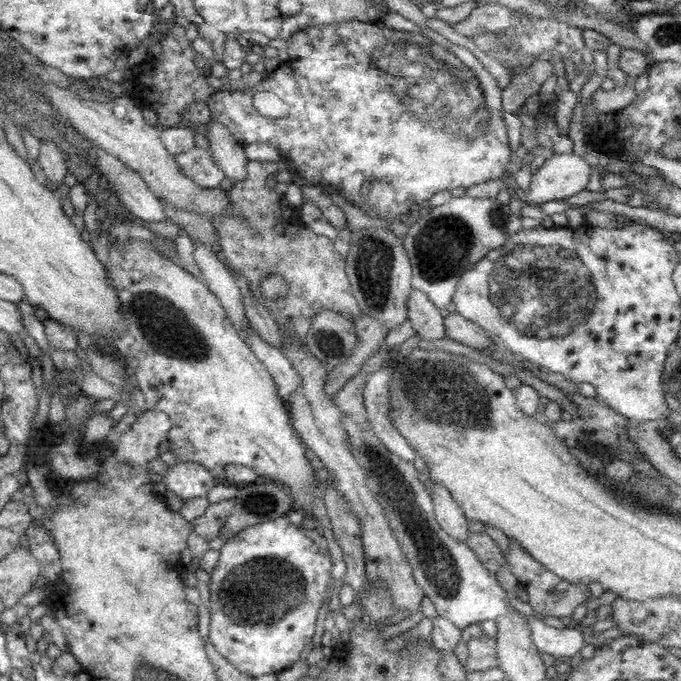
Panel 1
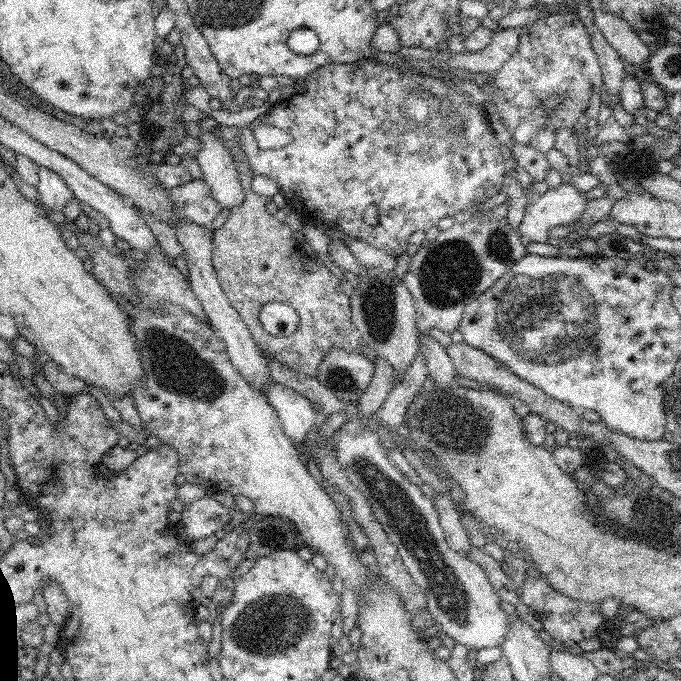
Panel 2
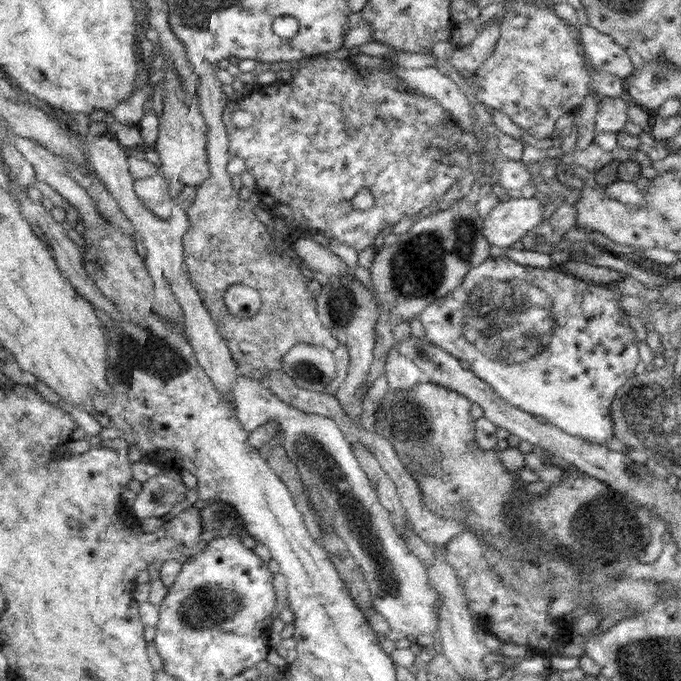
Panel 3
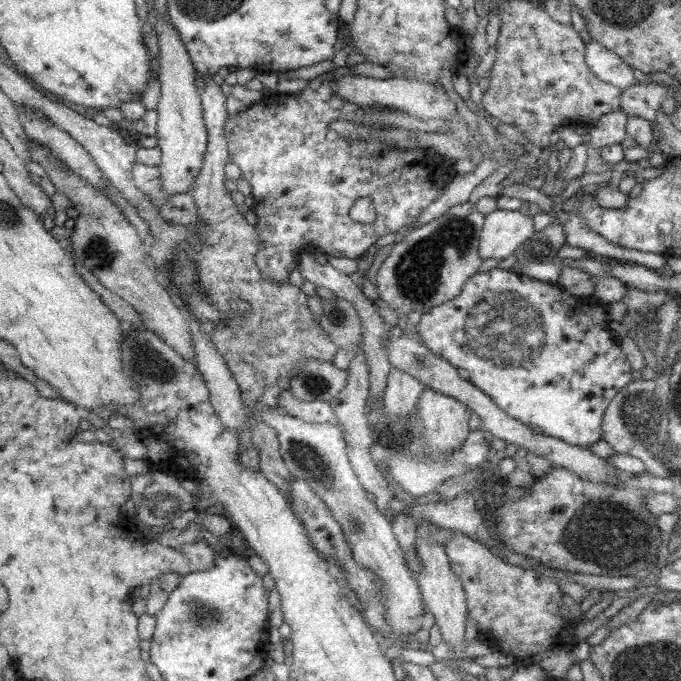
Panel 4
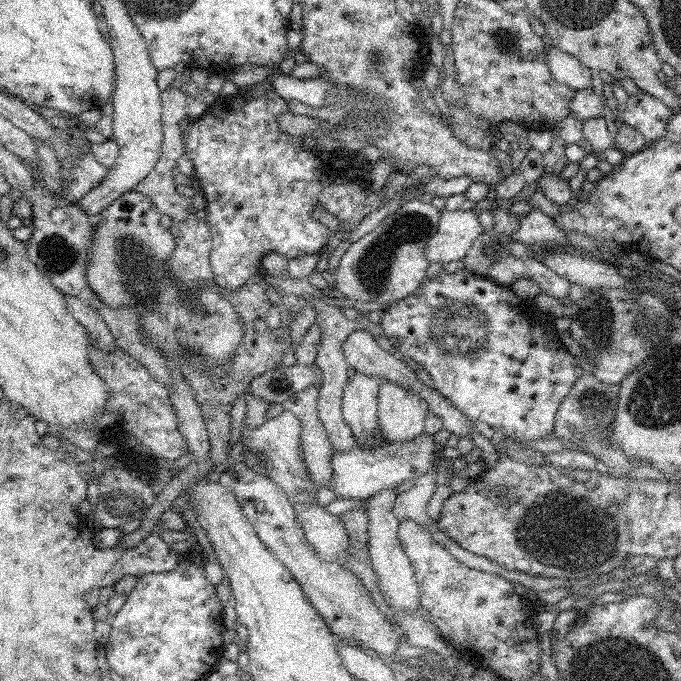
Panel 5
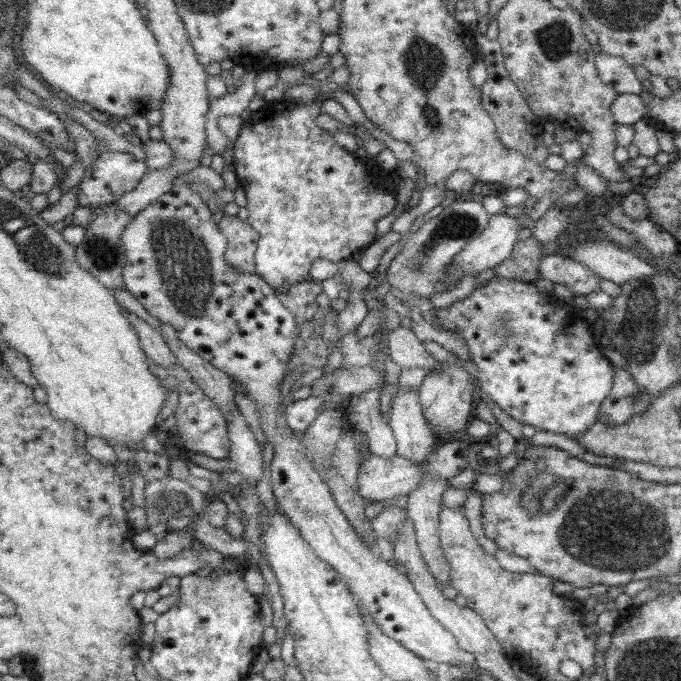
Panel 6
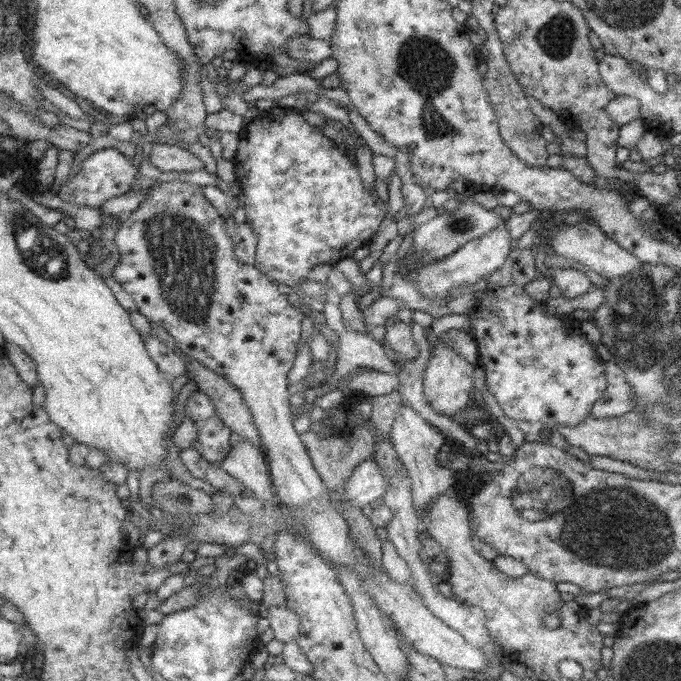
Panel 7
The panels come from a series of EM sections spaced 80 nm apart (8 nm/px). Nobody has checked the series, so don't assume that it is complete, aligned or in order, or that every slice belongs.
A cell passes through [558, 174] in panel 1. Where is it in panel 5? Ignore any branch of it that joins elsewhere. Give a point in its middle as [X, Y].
[456, 232]

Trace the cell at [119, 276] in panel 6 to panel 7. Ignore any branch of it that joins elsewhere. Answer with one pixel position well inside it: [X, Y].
[104, 257]

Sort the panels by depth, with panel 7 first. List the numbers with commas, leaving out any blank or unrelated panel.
7, 6, 5, 4, 3, 2, 1

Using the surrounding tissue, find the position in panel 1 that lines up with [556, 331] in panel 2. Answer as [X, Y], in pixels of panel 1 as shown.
[551, 304]

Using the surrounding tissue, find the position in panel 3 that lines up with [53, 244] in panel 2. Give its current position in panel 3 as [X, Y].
[17, 232]

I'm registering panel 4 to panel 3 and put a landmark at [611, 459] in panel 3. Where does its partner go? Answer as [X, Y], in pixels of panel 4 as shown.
[609, 469]

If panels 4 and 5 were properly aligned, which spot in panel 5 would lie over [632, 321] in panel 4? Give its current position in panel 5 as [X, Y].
[588, 320]

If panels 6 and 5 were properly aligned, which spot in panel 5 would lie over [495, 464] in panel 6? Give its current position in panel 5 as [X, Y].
[451, 463]

